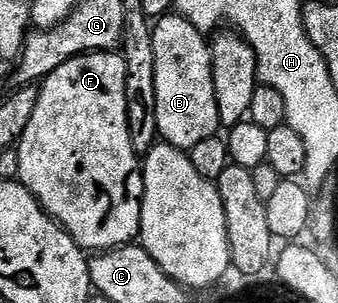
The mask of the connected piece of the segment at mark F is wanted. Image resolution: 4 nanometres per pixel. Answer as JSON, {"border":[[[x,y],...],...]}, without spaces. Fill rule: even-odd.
{"border":[[[92,51],[89,55],[78,55],[75,59],[65,61],[49,77],[42,80],[38,88],[37,105],[33,109],[33,117],[29,117],[29,125],[25,133],[17,140],[19,157],[19,179],[26,187],[37,189],[37,198],[43,204],[48,215],[59,224],[63,230],[74,237],[80,247],[91,253],[109,251],[114,247],[124,247],[139,235],[139,226],[143,220],[143,181],[144,172],[139,172],[140,156],[136,155],[129,139],[129,121],[126,113],[126,62],[122,54],[115,51]],[[67,191],[79,191],[80,199],[74,199]]]}

